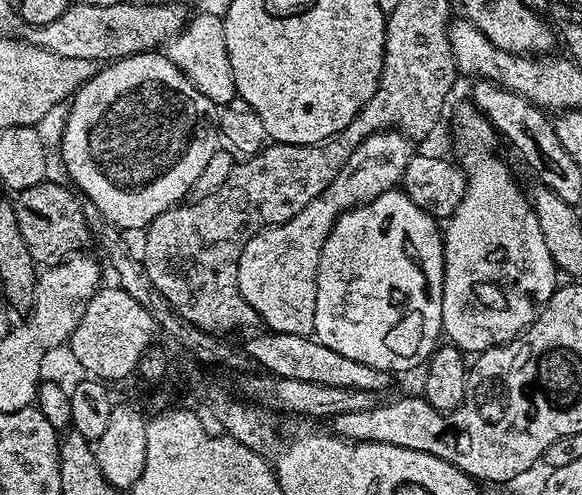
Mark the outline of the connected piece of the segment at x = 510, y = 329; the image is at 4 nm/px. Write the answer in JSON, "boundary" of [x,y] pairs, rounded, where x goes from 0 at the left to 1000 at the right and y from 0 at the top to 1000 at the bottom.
{"boundary":[[[799,206],[784,226],[784,283],[792,291],[792,315],[787,317],[787,329],[797,341],[799,356],[804,358],[804,382],[780,432],[770,438],[766,459],[759,469],[763,489],[763,584],[759,586],[759,671],[775,693],[782,695],[792,711],[799,715],[823,715],[854,703],[857,695],[875,695],[885,687],[900,665],[914,657],[923,638],[928,636],[928,624],[942,612],[942,604],[954,594],[959,580],[959,543],[955,533],[945,521],[945,505],[938,505],[938,481],[931,481],[931,457],[924,457],[921,428],[914,420],[914,406],[893,382],[890,366],[880,358],[876,341],[866,333],[866,323],[851,307],[845,297],[851,295],[856,269],[845,257],[844,244],[830,226],[820,222],[809,208]]]}

